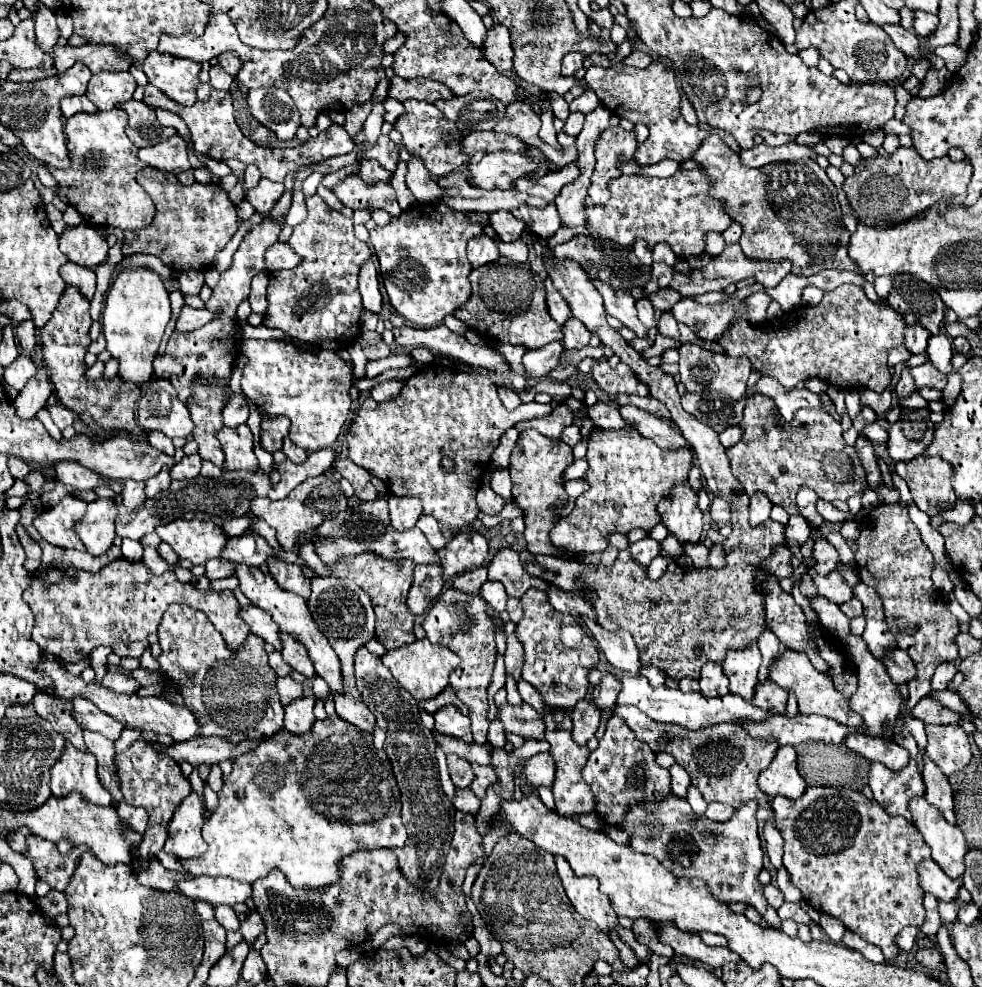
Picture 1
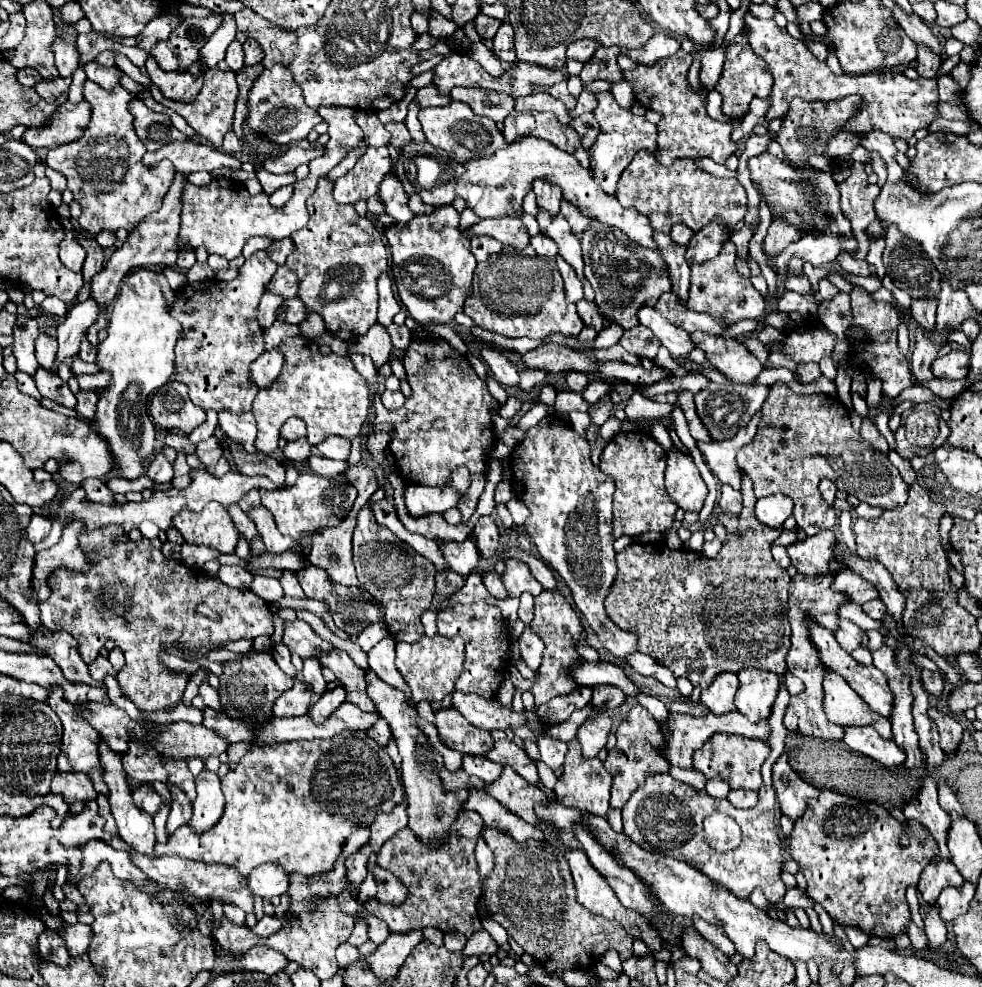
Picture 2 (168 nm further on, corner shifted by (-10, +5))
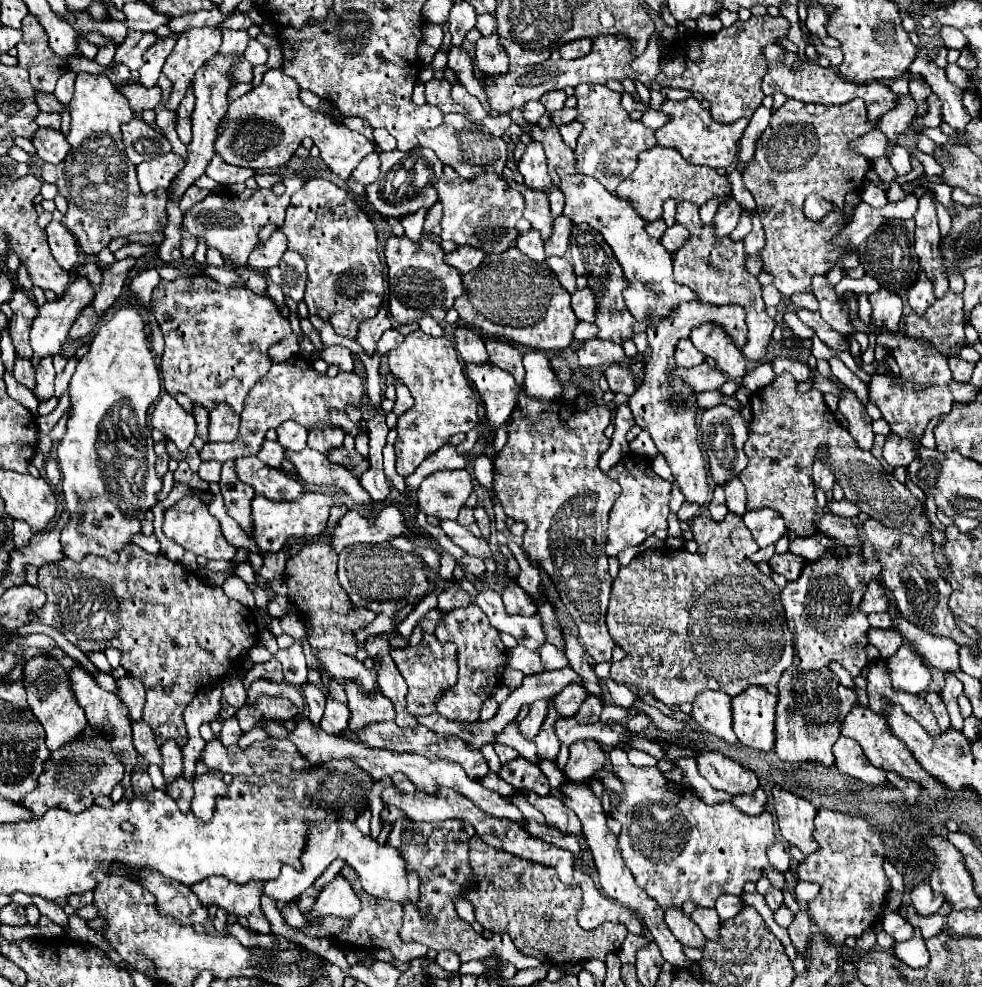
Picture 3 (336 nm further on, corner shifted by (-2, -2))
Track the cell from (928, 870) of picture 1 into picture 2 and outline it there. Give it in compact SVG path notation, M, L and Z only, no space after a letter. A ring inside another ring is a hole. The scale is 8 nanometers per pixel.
M933 858L921 872L921 880L917 888L925 902L935 902L937 894L941 894L945 886L961 886L961 882L965 880L961 878L959 870L951 862L941 862L939 858Z

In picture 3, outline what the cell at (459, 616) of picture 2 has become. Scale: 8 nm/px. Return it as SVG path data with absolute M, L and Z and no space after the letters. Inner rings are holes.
M469 605L455 609L453 613L441 613L435 635L441 643L453 641L457 645L459 659L459 683L437 701L437 713L451 721L477 721L481 705L499 685L507 663L507 649L499 639L499 631L489 623L487 615L477 605Z

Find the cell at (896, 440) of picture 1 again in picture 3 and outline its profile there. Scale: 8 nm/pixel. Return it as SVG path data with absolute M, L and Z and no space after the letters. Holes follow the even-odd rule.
M890 432L883 447L883 457L893 467L909 467L909 463L917 457L917 451L913 449L911 441L905 441Z

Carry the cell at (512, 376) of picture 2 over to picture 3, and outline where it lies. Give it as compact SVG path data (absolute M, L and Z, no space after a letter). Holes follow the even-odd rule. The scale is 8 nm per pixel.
M459 327L455 329L455 347L465 363L489 363L489 355L485 351L481 335L473 333L473 329Z

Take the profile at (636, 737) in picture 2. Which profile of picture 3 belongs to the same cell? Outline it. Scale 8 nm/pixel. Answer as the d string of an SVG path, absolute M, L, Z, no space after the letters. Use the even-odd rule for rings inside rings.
M637 713L637 715L629 717L629 721L627 721L626 727L629 730L639 734L647 727L648 723L649 717L647 717L647 715L641 715L641 713Z

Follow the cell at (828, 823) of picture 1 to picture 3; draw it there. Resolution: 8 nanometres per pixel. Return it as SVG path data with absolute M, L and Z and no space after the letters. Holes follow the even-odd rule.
M819 809L815 817L815 841L819 843L819 851L813 855L807 855L805 863L799 865L797 877L801 881L811 881L821 885L821 893L809 901L809 915L815 921L815 925L837 945L843 945L847 937L861 937L861 933L875 925L879 921L881 907L885 903L885 897L891 889L889 879L885 877L883 871L883 857L885 857L885 847L879 837L879 833L859 817L849 817L843 813L835 813L829 809Z

